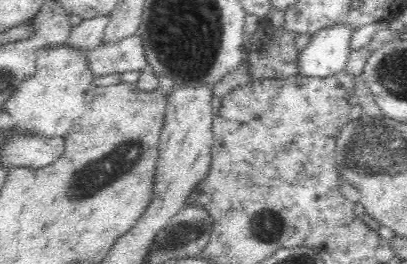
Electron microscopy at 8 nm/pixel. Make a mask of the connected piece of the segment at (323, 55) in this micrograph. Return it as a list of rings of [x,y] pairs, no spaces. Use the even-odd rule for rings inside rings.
[[[336,24],[317,31],[298,55],[298,73],[308,77],[333,76],[344,70],[351,49],[353,29]]]

